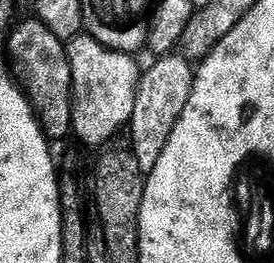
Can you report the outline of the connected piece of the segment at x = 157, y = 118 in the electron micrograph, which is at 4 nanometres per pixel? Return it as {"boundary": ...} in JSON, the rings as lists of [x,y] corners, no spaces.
{"boundary":[[[182,53],[164,54],[156,57],[154,61],[148,70],[146,67],[142,71],[129,127],[131,151],[137,156],[137,164],[144,172],[152,170],[157,160],[161,160],[161,152],[165,152],[165,144],[169,144],[169,136],[181,112],[185,112],[185,104],[189,104],[196,76],[192,63],[184,58]]]}

